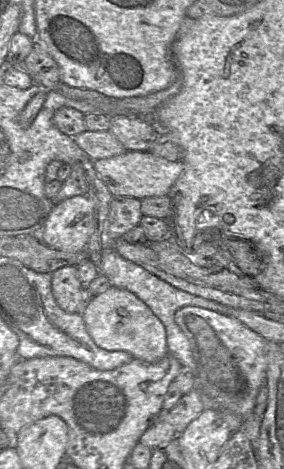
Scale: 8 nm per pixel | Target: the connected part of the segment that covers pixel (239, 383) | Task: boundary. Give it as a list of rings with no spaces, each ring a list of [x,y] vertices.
[[[184,306],[178,309],[174,316],[175,323],[181,329],[183,334],[186,336],[190,349],[192,352],[192,357],[194,361],[194,371],[193,371],[193,379],[194,379],[194,390],[200,396],[204,409],[212,409],[216,411],[231,411],[234,414],[238,415],[244,421],[253,411],[256,405],[256,399],[259,394],[260,389],[266,385],[266,371],[267,371],[267,340],[264,339],[261,335],[254,332],[243,323],[238,321],[237,319],[227,315],[222,314],[214,310],[202,308],[199,306]]]

